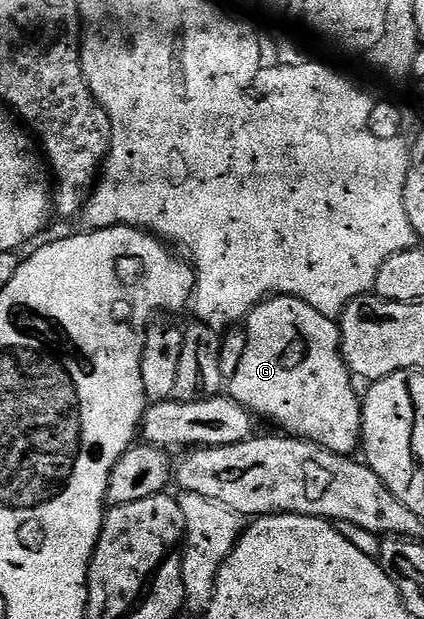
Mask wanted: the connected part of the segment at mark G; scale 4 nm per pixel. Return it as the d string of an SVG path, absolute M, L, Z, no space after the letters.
M272 296L248 313L244 321L244 335L246 345L240 366L236 366L236 374L228 380L230 399L255 417L271 420L288 435L298 440L311 440L327 448L335 457L346 458L357 453L362 439L362 400L359 393L358 396L354 393L355 381L342 360L335 321L291 296Z

